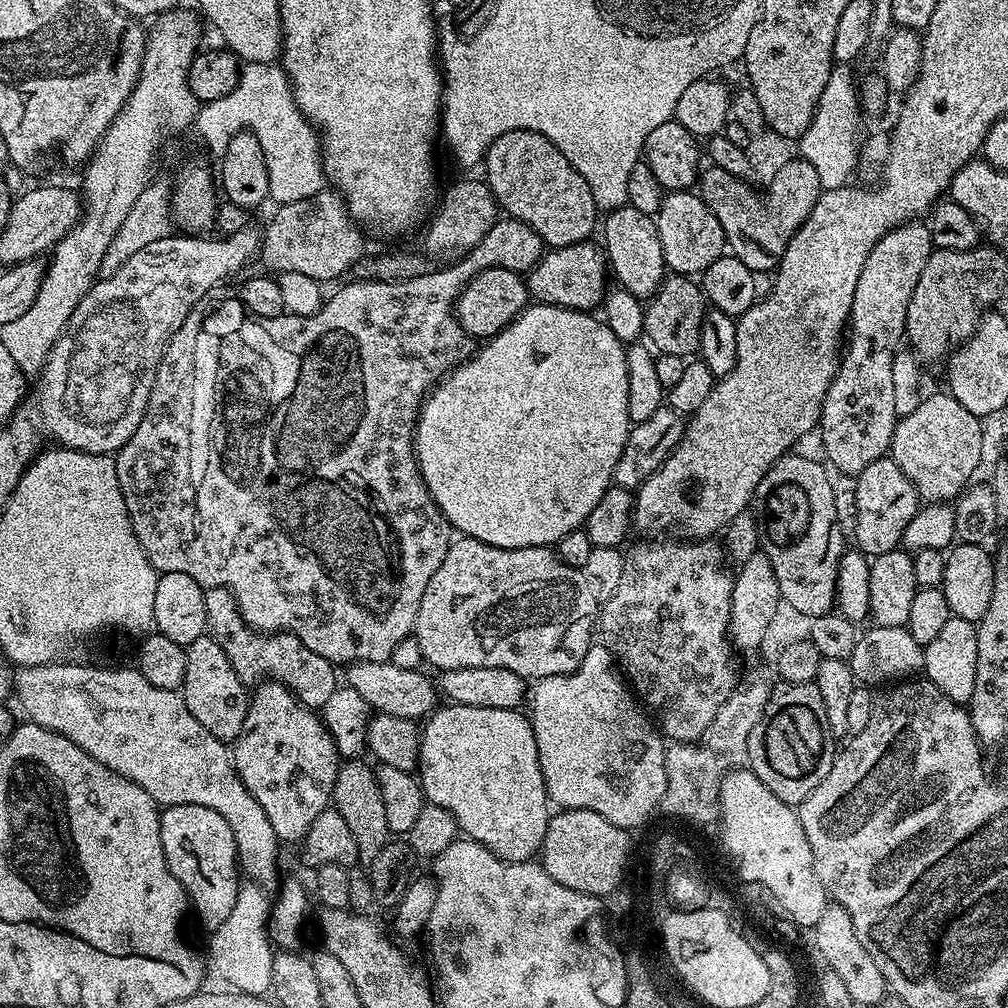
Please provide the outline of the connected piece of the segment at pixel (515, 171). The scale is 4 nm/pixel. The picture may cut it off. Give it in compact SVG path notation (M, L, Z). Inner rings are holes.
M510 130L502 138L494 138L484 153L483 168L499 207L511 219L530 226L549 249L583 244L595 228L597 231L598 209L590 186L586 186L586 178L566 162L566 154L550 138L534 130Z

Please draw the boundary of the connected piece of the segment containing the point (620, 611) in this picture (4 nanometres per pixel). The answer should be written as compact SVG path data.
M652 538L649 544L636 544L628 552L624 560L624 569L616 580L616 589L608 596L608 601L603 601L598 617L598 636L602 644L608 648L609 654L613 656L619 670L626 677L627 683L638 693L643 707L654 717L659 731L672 742L695 742L714 722L714 714L730 698L730 694L736 691L738 679L736 680L736 660L732 641L728 634L730 626L730 602L732 601L733 573L728 572L725 549L712 538L676 538L680 540L664 540L668 538Z

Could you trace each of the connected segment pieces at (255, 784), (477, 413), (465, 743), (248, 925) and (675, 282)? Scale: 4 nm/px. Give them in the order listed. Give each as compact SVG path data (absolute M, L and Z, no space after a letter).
M264 682L255 691L246 722L231 749L232 763L246 790L266 810L276 837L282 842L300 842L318 814L329 807L342 757L323 719L305 708L285 684Z
M539 302L529 303L524 312L520 316L514 318L508 326L497 333L496 336L489 336L483 341L484 344L480 349L473 351L463 362L456 365L431 392L424 398L424 405L420 408L420 416L416 419L416 434L414 443L416 445L416 461L420 463L420 473L426 482L426 486L430 490L430 494L434 498L434 502L442 510L442 514L448 519L449 524L461 537L469 540L477 540L478 542L486 542L490 546L498 546L499 548L542 548L545 546L554 546L563 536L577 531L588 519L590 510L594 510L594 506L598 506L598 501L602 498L602 494L606 494L608 488L613 487L614 477L616 475L616 467L618 466L618 458L622 458L622 450L626 446L626 438L630 421L628 418L628 371L626 370L626 354L624 353L626 344L620 341L610 330L610 326L605 324L603 319L595 320L591 311L579 312L573 308L563 308L562 306L554 306L553 304L541 304Z
M451 702L437 707L419 729L418 779L427 803L442 806L456 820L467 839L489 848L500 860L532 860L543 849L550 819L550 801L544 788L542 766L531 719L523 711L462 706Z
M251 882L241 883L234 911L227 916L222 926L211 929L206 960L225 980L229 989L245 992L251 996L267 997L272 992L273 945L268 934L270 896L265 889Z
M679 274L669 275L647 301L643 335L657 353L665 352L668 356L688 358L699 349L700 323L706 311L706 297L701 285L694 281L695 279Z

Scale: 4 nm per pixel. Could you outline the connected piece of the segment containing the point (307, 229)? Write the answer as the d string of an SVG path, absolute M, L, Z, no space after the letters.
M326 188L309 199L279 205L275 211L261 241L260 258L269 271L305 274L327 282L346 274L367 253L362 230L349 215L343 197L334 190Z

